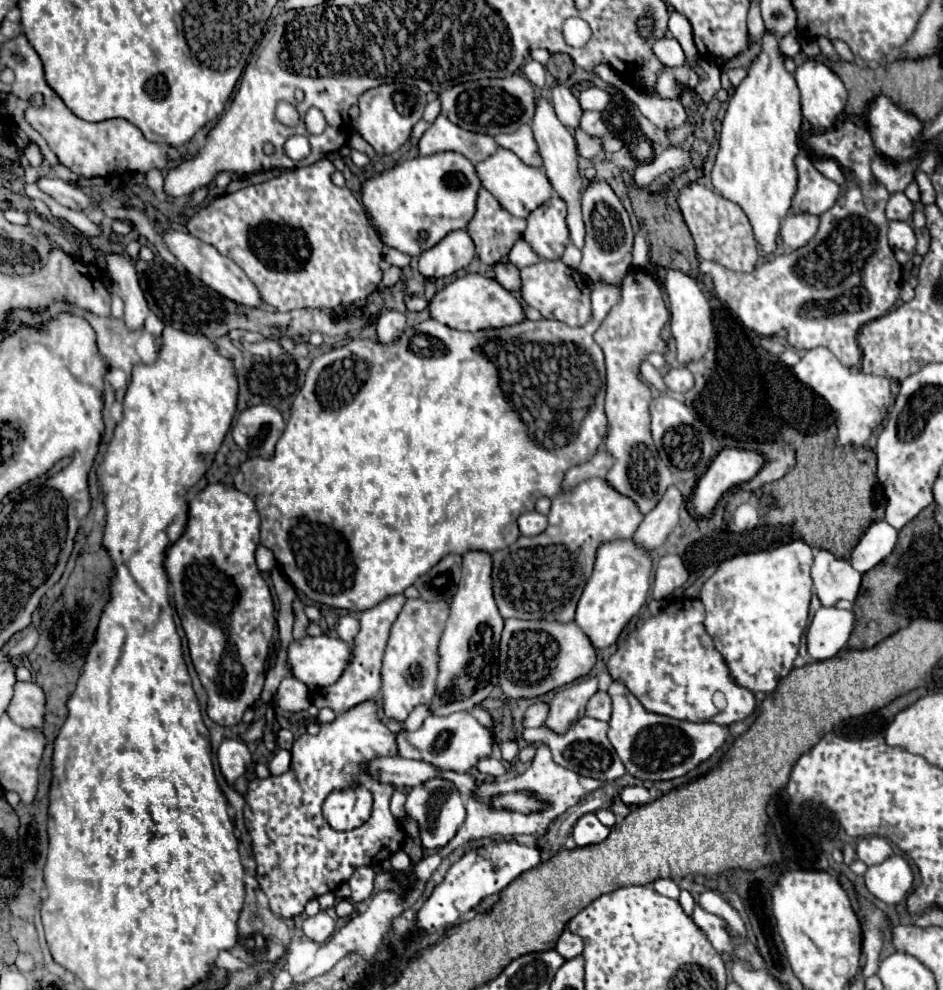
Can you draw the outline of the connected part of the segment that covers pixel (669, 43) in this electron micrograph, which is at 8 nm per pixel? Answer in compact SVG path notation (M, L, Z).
M660 39L654 43L654 55L668 67L682 67L682 65L692 65L694 61L688 61L684 49L676 39Z

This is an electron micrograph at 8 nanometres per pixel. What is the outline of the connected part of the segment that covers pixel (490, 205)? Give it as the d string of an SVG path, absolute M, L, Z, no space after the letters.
M482 187L476 199L476 213L466 229L476 245L476 255L486 265L492 265L502 261L510 253L512 245L522 237L526 221L512 217Z

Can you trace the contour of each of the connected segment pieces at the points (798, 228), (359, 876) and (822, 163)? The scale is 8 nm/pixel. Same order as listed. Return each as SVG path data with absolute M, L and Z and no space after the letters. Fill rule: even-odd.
M788 215L780 227L780 239L786 249L796 251L804 247L818 231L818 217L814 215Z
M358 867L358 869L354 871L354 875L352 875L350 881L348 881L348 885L350 885L350 889L352 889L350 899L352 899L354 903L360 903L360 901L364 901L364 899L368 899L368 897L372 895L374 877L376 877L376 873L374 873L372 867Z
M814 159L814 167L816 167L824 177L828 177L830 181L834 181L834 183L838 183L838 185L844 183L844 175L842 175L842 171L840 171L840 167L838 167L836 161L832 161L832 159Z

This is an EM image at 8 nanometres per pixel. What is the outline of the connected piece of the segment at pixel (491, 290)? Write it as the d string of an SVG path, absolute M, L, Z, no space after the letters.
M468 273L464 277L456 277L452 283L436 291L436 295L430 301L430 317L452 329L480 331L514 325L520 319L524 319L524 311L518 299L510 291L506 291L496 279L488 279L478 273Z

